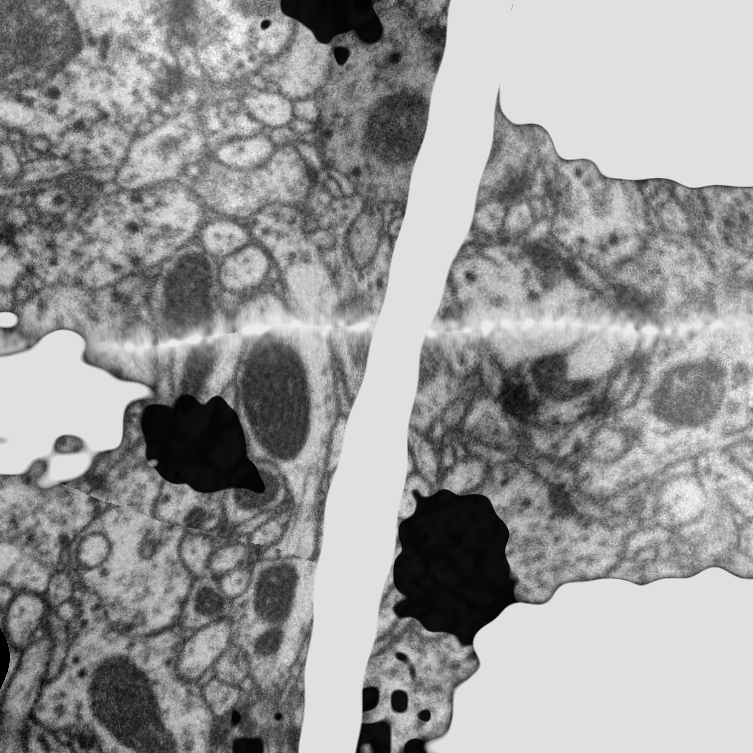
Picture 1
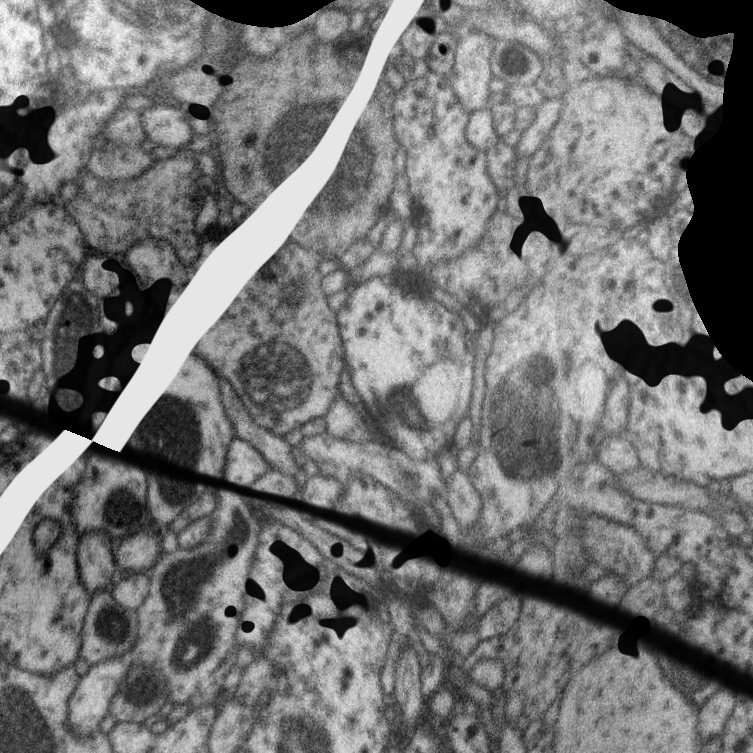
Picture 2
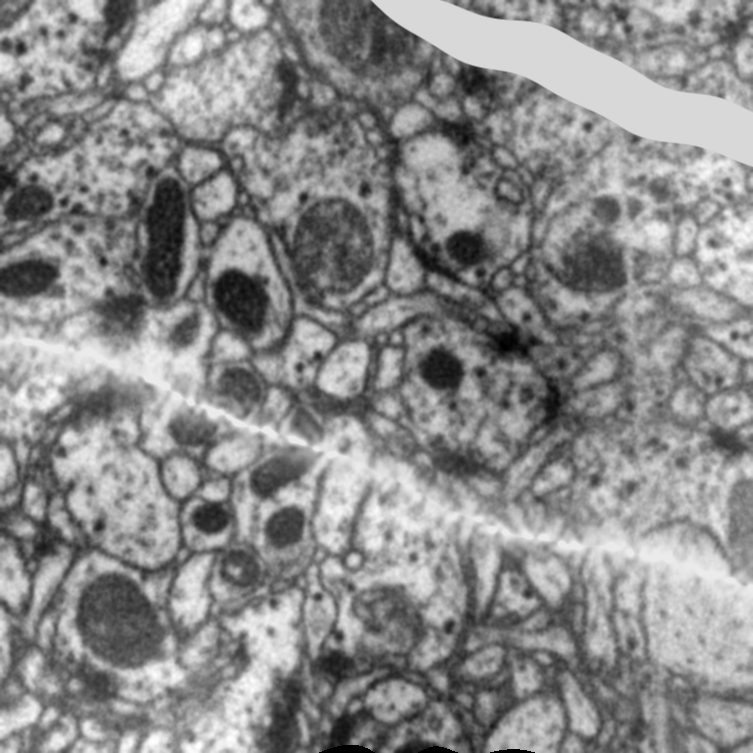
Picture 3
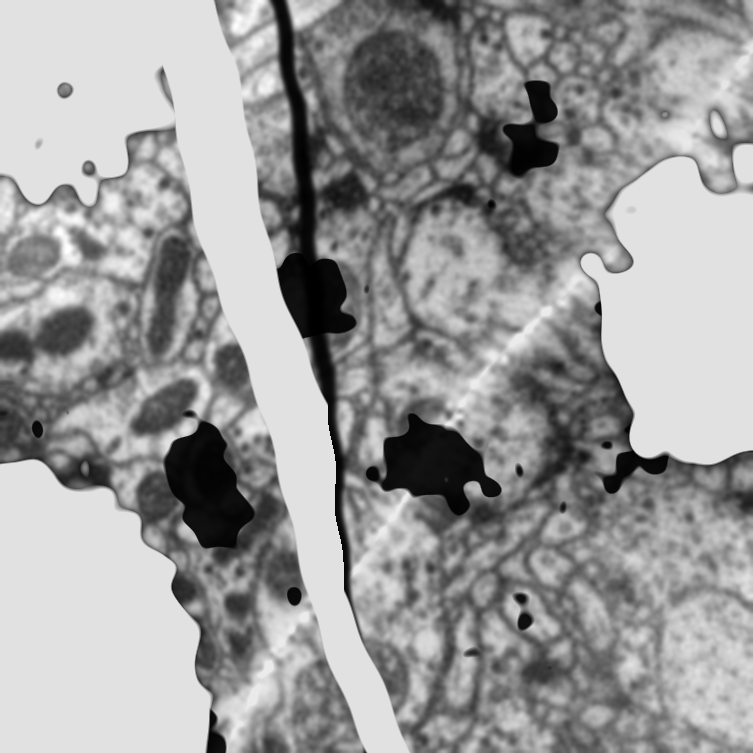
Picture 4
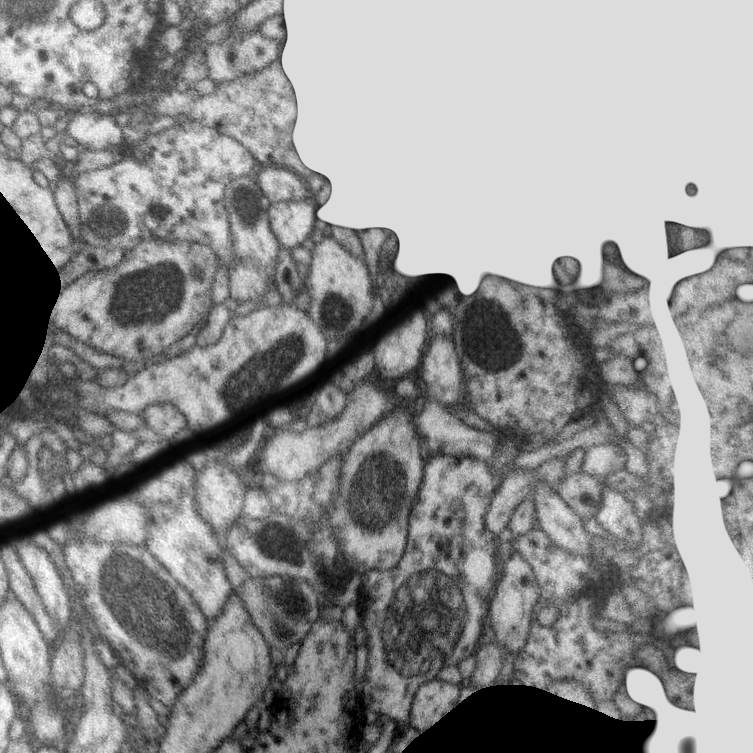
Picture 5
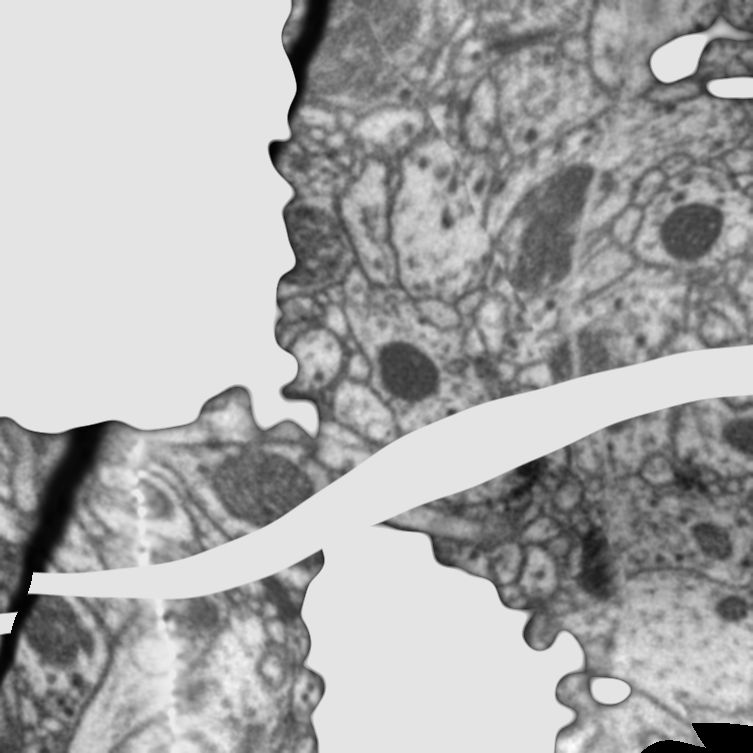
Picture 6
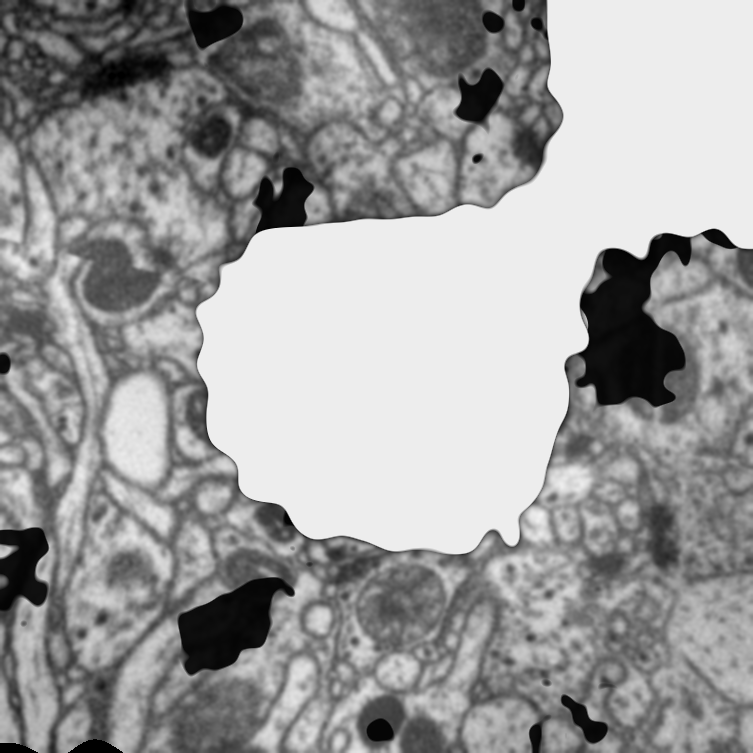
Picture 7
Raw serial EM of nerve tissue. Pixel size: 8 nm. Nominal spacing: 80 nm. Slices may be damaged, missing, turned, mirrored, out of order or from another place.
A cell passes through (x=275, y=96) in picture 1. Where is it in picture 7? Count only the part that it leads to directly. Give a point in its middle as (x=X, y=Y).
(x=324, y=2)

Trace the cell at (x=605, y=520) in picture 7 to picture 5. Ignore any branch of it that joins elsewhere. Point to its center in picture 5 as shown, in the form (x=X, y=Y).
(x=615, y=515)

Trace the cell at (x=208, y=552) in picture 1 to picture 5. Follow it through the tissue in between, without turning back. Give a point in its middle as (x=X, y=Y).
(x=220, y=490)

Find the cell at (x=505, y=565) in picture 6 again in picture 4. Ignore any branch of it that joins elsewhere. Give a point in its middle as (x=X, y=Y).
(x=551, y=569)

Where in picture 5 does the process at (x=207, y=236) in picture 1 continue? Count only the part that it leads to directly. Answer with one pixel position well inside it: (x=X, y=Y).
(x=276, y=184)

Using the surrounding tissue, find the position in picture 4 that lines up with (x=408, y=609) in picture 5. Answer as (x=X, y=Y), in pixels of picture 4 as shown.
(x=317, y=687)

